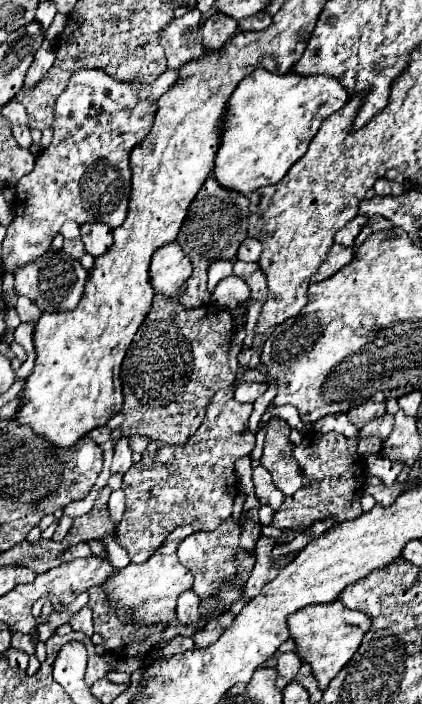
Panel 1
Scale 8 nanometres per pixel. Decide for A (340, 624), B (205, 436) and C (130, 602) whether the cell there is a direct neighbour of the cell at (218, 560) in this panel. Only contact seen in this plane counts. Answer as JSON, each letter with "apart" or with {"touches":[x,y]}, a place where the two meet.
{"A":"apart","B":{"touches":[211,530]},"C":{"touches":[184,565]}}

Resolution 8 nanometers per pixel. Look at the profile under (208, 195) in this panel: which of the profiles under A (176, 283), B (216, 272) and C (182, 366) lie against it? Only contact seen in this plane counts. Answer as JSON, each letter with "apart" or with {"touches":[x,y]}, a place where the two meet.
{"A":{"touches":[191,267]},"B":{"touches":[207,272]},"C":{"touches":[194,307]}}

